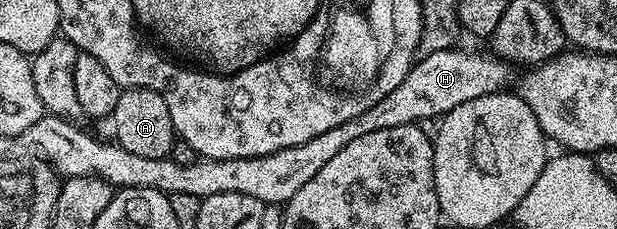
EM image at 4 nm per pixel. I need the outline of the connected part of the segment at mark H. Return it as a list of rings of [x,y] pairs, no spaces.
[[[453,49],[450,51],[435,51],[429,55],[417,58],[413,63],[410,73],[406,73],[406,81],[398,85],[396,89],[378,101],[378,105],[371,105],[366,109],[366,113],[358,113],[358,117],[350,117],[350,121],[342,121],[335,129],[330,129],[327,133],[320,133],[310,141],[302,145],[294,145],[290,149],[278,149],[278,153],[270,153],[266,157],[250,157],[249,159],[202,159],[197,158],[194,165],[178,165],[178,161],[173,159],[151,159],[150,157],[138,157],[138,153],[130,153],[122,149],[120,144],[115,141],[102,143],[92,135],[87,135],[80,127],[75,127],[75,122],[59,115],[44,114],[37,123],[30,125],[22,136],[23,142],[26,141],[33,147],[35,154],[39,158],[47,161],[52,170],[61,177],[73,179],[83,175],[96,175],[112,184],[113,188],[137,187],[138,189],[154,189],[161,191],[163,195],[169,196],[174,193],[190,193],[200,200],[210,197],[214,193],[246,193],[250,197],[258,197],[266,205],[283,205],[288,202],[322,165],[327,165],[337,153],[350,141],[355,141],[357,137],[362,137],[365,133],[374,133],[378,129],[394,129],[394,125],[406,125],[414,123],[423,124],[423,119],[439,120],[450,109],[458,109],[458,105],[466,105],[466,101],[474,101],[474,97],[486,97],[494,95],[505,90],[504,87],[511,77],[513,68],[504,60],[491,53],[483,55],[480,51],[460,51]]]

